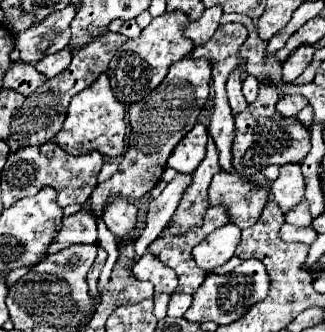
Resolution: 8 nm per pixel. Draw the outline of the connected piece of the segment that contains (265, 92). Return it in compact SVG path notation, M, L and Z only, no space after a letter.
M267 81L259 83L259 93L245 111L235 115L235 139L231 147L231 165L239 175L261 173L267 165L285 165L289 161L299 163L309 153L309 129L297 119L287 119L277 113L275 105L279 101L279 91Z

